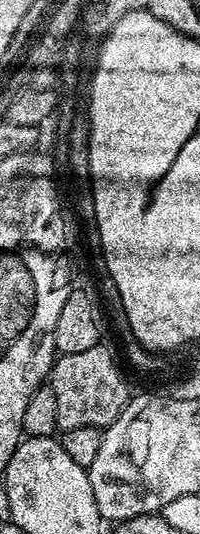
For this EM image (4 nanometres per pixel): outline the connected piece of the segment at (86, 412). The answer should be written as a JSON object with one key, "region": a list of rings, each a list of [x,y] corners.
{"region":[[[102,344],[95,348],[86,348],[83,352],[71,352],[62,354],[53,363],[53,369],[49,371],[47,385],[55,392],[55,401],[59,408],[58,431],[64,432],[71,428],[91,428],[92,426],[106,427],[112,424],[123,412],[125,403],[131,397],[131,390],[125,387],[125,378],[117,367],[118,355],[113,355],[113,350],[108,344]]]}

